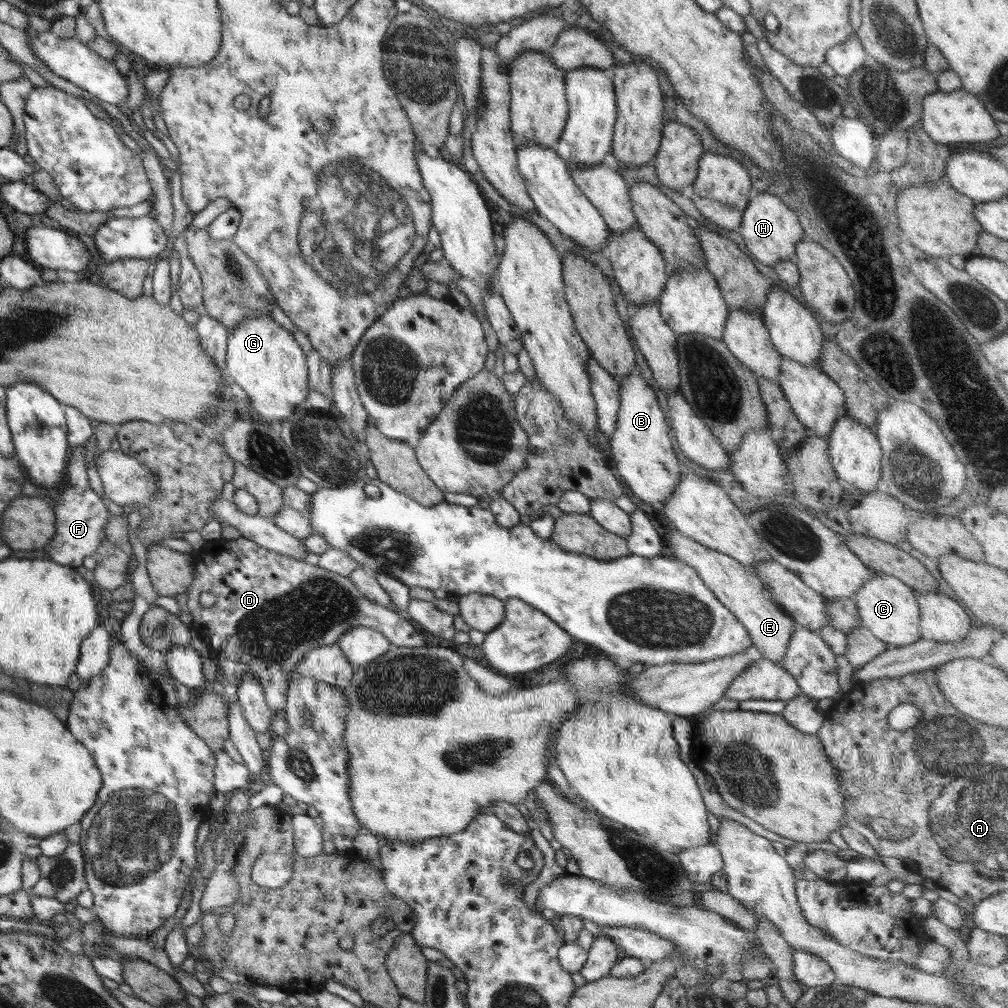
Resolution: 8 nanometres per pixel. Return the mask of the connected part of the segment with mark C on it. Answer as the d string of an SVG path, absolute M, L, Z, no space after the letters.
M874 570L870 572L872 572L872 579L864 583L860 591L853 596L863 626L887 645L901 647L920 640L918 626L920 609L914 591L894 576Z

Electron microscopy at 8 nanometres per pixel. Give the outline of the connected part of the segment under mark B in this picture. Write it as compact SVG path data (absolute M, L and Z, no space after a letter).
M638 370L620 381L620 386L620 408L610 440L616 470L642 502L662 508L662 504L671 497L671 492L675 492L681 475L673 449L672 430L666 423L656 394Z

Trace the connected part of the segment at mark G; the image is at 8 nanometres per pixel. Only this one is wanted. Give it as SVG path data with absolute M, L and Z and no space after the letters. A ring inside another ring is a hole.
M270 314L249 316L229 336L225 356L229 380L236 382L248 395L251 408L256 410L261 420L269 425L276 425L280 420L292 417L301 402L309 393L307 356L296 339L284 327L276 323Z

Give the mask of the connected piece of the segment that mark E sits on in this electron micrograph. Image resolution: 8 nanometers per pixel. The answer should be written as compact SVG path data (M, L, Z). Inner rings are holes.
M677 529L667 536L670 536L670 546L674 548L677 560L694 568L704 585L712 591L714 597L728 608L746 628L751 643L759 652L759 657L774 663L784 661L788 643L794 633L794 622L786 614L786 611L772 599L770 592L766 590L755 572L751 568L744 567L734 558L684 536Z

